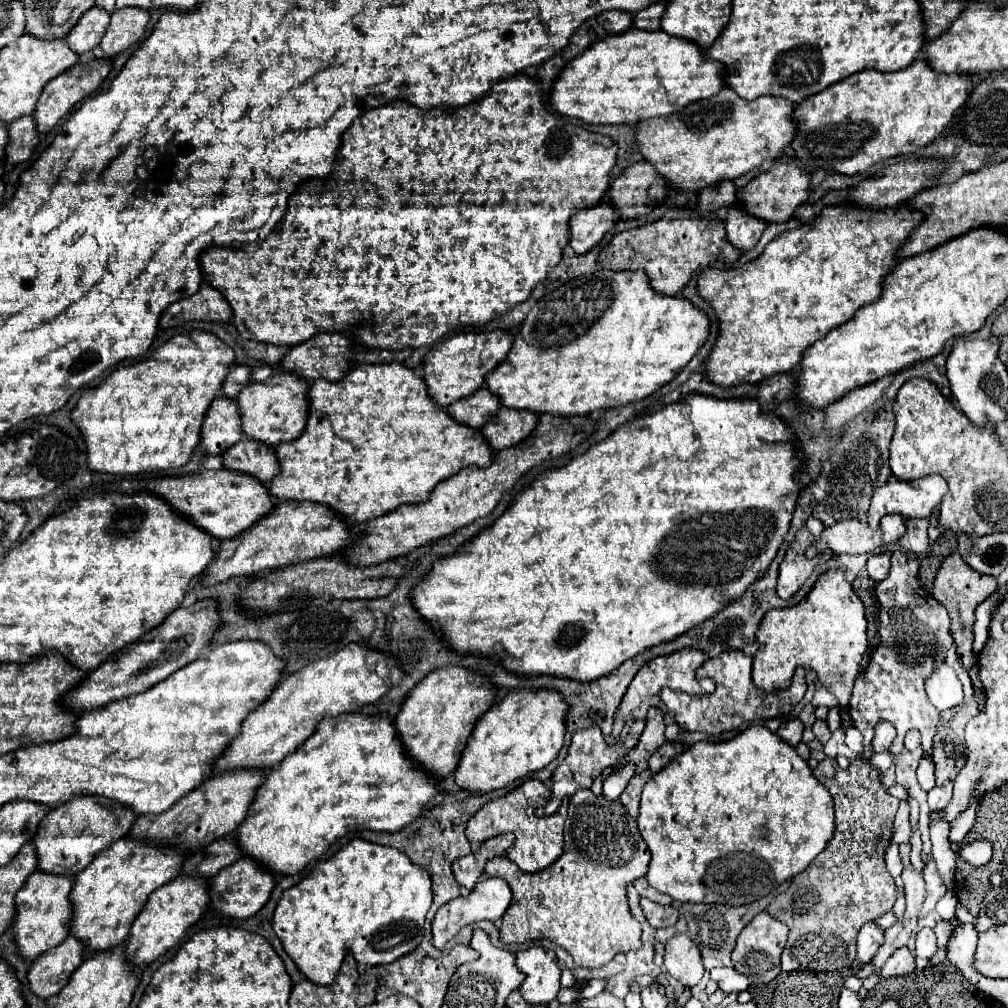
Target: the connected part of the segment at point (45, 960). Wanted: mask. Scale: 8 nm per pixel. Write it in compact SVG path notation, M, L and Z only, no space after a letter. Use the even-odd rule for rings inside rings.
M68 936L62 944L50 950L50 954L40 956L32 962L28 972L30 992L42 1000L56 996L70 980L72 972L84 960L84 946Z

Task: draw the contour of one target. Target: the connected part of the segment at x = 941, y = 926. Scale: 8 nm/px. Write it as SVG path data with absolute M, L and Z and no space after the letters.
M956 917L951 920L940 920L934 928L934 932L937 937L937 944L939 948L945 948L947 942L958 924L958 919Z

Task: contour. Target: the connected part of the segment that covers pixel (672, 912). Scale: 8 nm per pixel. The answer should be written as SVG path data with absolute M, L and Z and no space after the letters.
M640 898L640 906L642 906L650 926L654 926L654 928L674 926L676 920L678 920L678 910L672 908L672 906L660 906L660 904L654 904L646 898Z

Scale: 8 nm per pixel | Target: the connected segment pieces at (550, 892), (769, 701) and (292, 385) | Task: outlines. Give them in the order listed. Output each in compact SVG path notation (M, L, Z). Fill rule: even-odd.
M578 790L568 806L564 852L552 866L526 874L506 856L486 864L486 874L506 880L512 890L512 904L502 916L500 940L504 944L552 940L572 954L576 966L584 968L600 968L620 952L638 950L642 926L630 914L626 886L642 878L648 864L650 850L620 800L606 802L602 794Z
M726 650L716 658L708 658L702 666L700 672L706 674L716 682L716 692L712 694L702 694L702 696L690 696L684 692L674 692L670 688L662 688L660 698L668 706L670 712L674 712L674 718L680 728L690 730L690 732L704 732L708 736L720 736L726 730L742 728L744 724L764 718L774 718L782 714L780 706L786 706L786 714L802 700L806 692L806 680L804 680L804 668L796 668L792 684L782 690L786 696L780 694L766 694L760 688L754 686L752 680L753 657L748 656L742 650Z
M274 372L264 382L246 384L238 394L238 410L242 416L242 432L252 440L266 446L276 446L278 442L290 442L298 438L308 420L308 384L290 372Z

